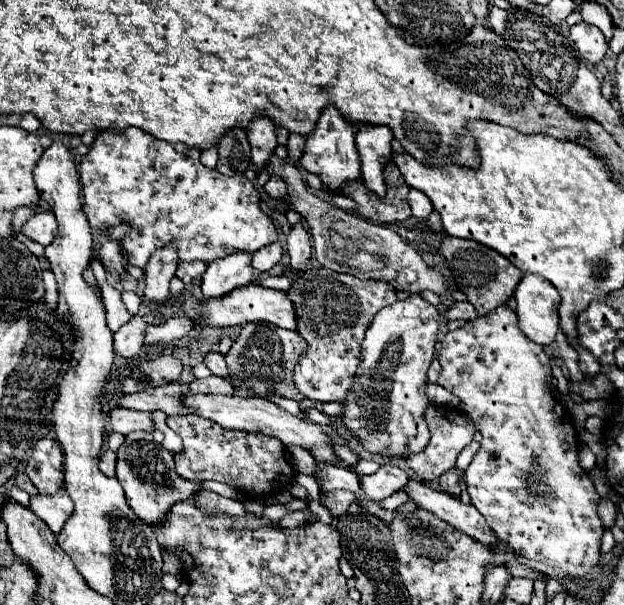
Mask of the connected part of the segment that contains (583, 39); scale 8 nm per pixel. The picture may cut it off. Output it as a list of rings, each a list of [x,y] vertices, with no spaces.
[[[580,21],[580,23],[570,27],[570,37],[572,37],[574,45],[578,47],[578,51],[582,53],[582,57],[588,59],[594,65],[598,61],[602,61],[602,57],[608,51],[606,37],[604,37],[604,33],[596,25]]]

